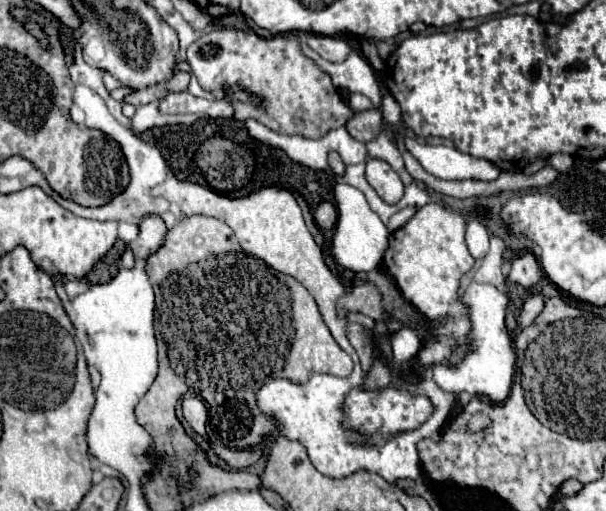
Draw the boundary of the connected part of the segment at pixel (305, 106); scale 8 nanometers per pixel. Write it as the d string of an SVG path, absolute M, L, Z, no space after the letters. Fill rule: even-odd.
M234 28L214 30L198 38L188 48L188 62L192 66L192 74L206 92L212 92L218 100L228 100L234 106L236 120L254 118L282 134L320 138L328 130L344 126L352 116L352 110L342 102L340 94L332 86L330 76L318 70L312 60L302 56L294 36L260 38L254 32ZM230 86L244 88L252 96L260 98L260 104L232 98L228 92Z

